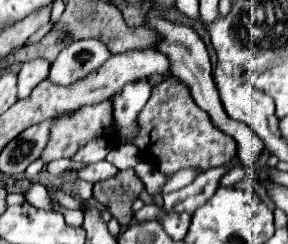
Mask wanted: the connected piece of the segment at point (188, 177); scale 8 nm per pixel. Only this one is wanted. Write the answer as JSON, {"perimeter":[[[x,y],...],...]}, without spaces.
{"perimeter":[[[181,170],[181,172],[177,172],[177,174],[173,174],[169,180],[167,180],[167,184],[155,194],[155,196],[159,196],[159,194],[167,194],[167,192],[173,192],[173,190],[179,190],[179,188],[183,188],[183,186],[187,186],[191,180],[195,180],[195,172],[193,170]]]}

